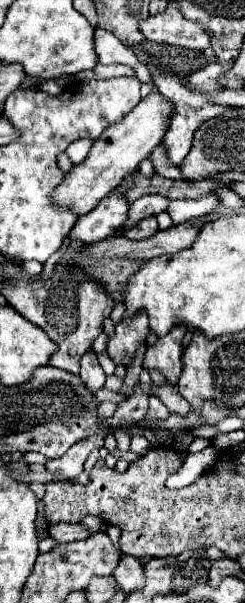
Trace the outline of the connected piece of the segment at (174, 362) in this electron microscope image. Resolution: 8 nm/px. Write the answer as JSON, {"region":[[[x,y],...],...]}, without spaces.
{"region":[[[173,328],[167,336],[161,336],[155,344],[147,348],[143,366],[145,368],[157,368],[165,374],[165,378],[175,384],[181,374],[181,340],[185,336],[187,328]]]}

